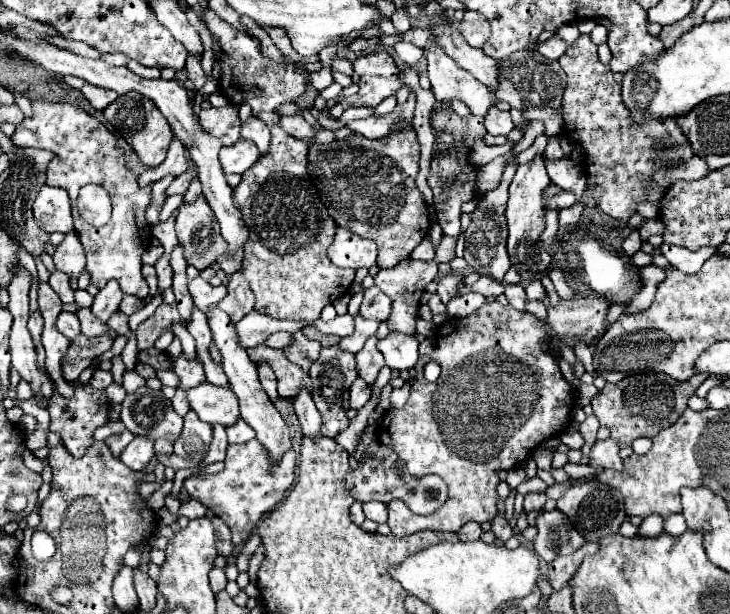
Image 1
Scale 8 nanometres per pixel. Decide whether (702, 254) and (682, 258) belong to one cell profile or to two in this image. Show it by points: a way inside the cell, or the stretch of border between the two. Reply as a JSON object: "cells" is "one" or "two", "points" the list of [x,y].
{"cells":"one","points":[[692,258]]}

